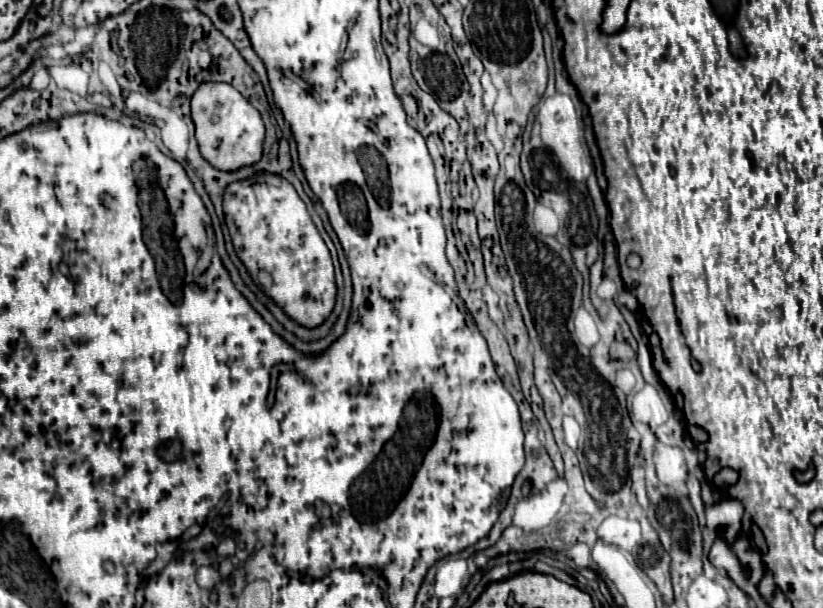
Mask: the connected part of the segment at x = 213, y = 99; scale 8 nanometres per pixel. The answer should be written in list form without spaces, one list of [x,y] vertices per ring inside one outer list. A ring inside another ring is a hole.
[[[205,82],[191,98],[191,116],[195,122],[195,136],[199,150],[217,170],[237,170],[261,158],[265,126],[259,112],[229,84]]]

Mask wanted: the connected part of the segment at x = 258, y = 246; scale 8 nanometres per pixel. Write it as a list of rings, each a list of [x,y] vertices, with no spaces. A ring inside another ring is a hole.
[[[261,172],[225,188],[223,212],[235,252],[255,284],[301,326],[319,326],[335,306],[333,262],[295,188],[285,178],[271,178],[271,174]],[[309,254],[317,254],[317,258],[309,262]]]

